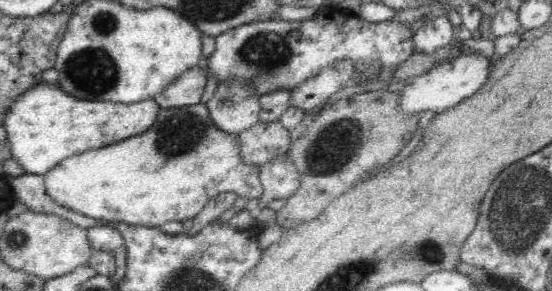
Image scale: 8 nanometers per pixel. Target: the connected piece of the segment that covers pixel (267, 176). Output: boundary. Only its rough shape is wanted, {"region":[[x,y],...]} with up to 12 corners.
{"region":[[287,155],[259,166],[259,210],[286,199],[300,185]]}

